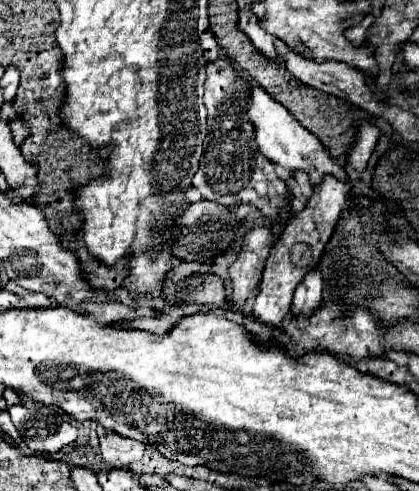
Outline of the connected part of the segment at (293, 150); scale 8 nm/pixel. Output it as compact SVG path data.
M252 87L250 93L250 105L248 105L248 117L256 127L256 141L260 147L260 153L264 153L264 157L268 157L272 163L278 163L290 171L304 171L310 177L310 183L316 187L320 185L322 177L332 175L340 181L346 181L346 171L342 165L336 163L336 159L332 159L328 155L328 151L320 145L320 139L310 133L308 129L304 129L286 107L282 107L280 103L276 103L264 89L260 87Z

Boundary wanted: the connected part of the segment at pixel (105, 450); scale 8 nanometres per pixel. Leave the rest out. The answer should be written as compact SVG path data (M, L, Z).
M98 425L98 441L104 463L110 469L130 465L132 461L140 461L146 447L144 443L134 439L124 439L118 433L112 433L112 429L104 429L102 425Z

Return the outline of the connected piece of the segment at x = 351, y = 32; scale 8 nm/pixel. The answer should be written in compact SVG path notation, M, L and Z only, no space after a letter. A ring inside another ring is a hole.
M374 11L370 13L370 15L366 15L364 17L364 21L360 23L360 25L356 25L356 27L350 27L348 31L346 31L346 37L352 41L352 43L356 43L356 45L360 45L362 41L364 41L364 35L366 35L366 29L374 23Z

